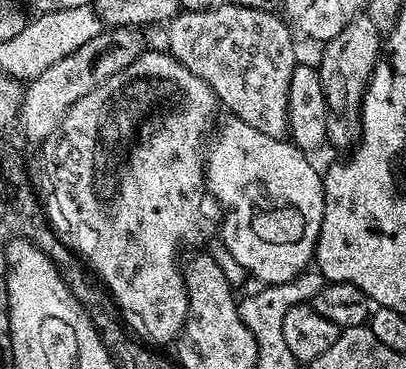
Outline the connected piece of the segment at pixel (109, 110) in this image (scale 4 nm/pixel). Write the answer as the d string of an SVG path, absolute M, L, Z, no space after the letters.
M146 49L140 56L136 58L127 68L123 68L117 74L111 75L107 80L103 80L98 84L94 90L86 90L81 95L79 100L75 100L75 104L71 104L69 109L64 111L61 115L61 122L58 124L58 128L52 137L48 137L44 140L41 147L41 182L39 178L39 194L43 199L43 205L45 207L45 213L49 216L49 223L53 226L53 231L60 236L63 240L63 244L67 244L69 249L78 252L80 257L84 259L86 263L91 267L92 273L96 275L98 279L103 283L105 289L109 291L110 296L116 302L117 309L120 311L120 317L123 319L124 325L128 327L130 331L138 339L144 340L149 344L157 344L153 342L169 342L169 344L176 343L177 339L180 338L182 330L185 329L185 318L189 315L189 301L187 300L187 288L185 287L185 275L183 273L182 263L177 263L177 244L179 242L201 242L206 241L207 228L199 226L195 222L195 214L193 214L193 206L199 206L199 200L205 200L205 193L207 193L207 187L205 184L205 159L207 157L207 138L205 142L205 133L213 126L213 117L216 116L217 110L219 111L219 103L215 92L209 87L203 80L199 80L199 76L195 76L195 72L191 72L183 65L178 58L173 57L168 52L162 52L160 54L157 50Z

